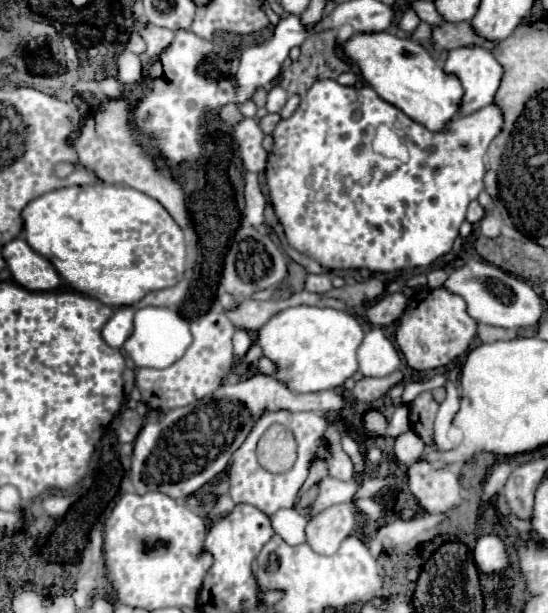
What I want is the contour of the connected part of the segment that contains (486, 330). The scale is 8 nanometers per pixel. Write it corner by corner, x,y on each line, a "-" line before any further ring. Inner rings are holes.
478,325
478,337
482,343
492,343
500,339
516,339
518,333
514,329
502,329
502,327
492,327
492,325

